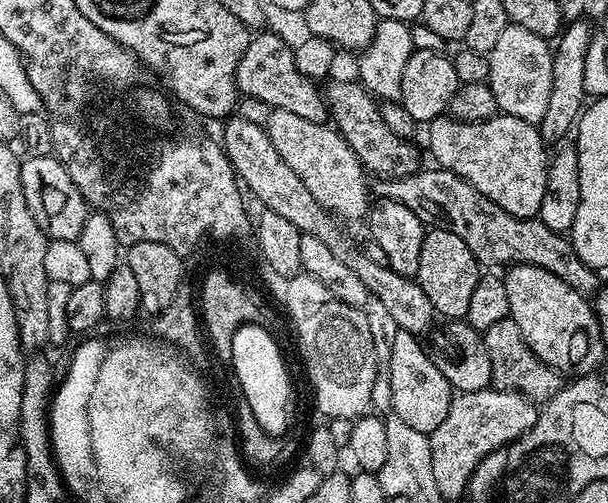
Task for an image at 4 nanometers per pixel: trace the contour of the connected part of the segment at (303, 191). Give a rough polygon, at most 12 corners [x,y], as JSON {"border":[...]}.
{"border":[[223,125],[227,160],[266,210],[317,237],[400,331],[437,322],[415,279],[369,261],[335,227],[262,126]]}

